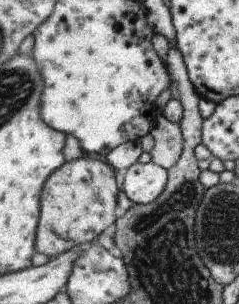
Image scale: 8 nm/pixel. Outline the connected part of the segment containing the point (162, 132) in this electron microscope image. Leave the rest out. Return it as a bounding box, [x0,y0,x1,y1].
[149,114,182,170]

